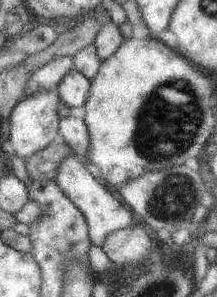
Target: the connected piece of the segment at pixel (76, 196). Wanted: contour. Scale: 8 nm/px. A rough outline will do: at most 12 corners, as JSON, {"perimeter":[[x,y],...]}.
{"perimeter":[[73,155],[57,187],[83,213],[90,243],[139,222]]}

